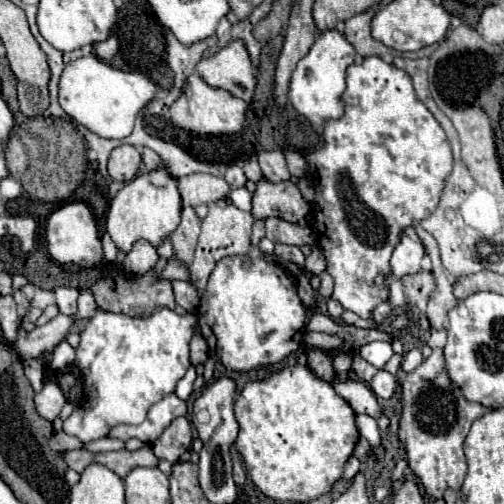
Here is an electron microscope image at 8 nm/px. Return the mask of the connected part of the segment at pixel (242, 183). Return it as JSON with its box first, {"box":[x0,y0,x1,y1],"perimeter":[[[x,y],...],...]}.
{"box":[224,165,248,187],"perimeter":[[[230,165],[224,179],[226,179],[232,187],[246,187],[246,181],[248,181],[246,175],[244,175],[244,171],[242,171],[242,167],[238,167],[238,165]]]}

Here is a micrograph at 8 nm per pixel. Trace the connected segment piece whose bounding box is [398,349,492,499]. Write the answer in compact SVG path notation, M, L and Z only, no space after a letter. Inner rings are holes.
M434 349L428 359L422 361L414 371L406 373L402 379L402 413L398 425L398 439L406 451L408 467L424 487L424 493L434 499L442 499L446 489L458 491L466 477L466 457L464 457L464 439L466 431L466 413L468 413L468 431L472 423L490 413L492 407L480 403L466 403L462 391L450 381L442 349ZM458 391L458 401L456 401Z

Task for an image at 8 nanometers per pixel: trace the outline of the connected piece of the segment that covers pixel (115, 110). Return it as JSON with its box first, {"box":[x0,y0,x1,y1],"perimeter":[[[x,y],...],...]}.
{"box":[60,57,158,139],"perimeter":[[[82,57],[72,61],[60,79],[60,105],[80,125],[104,139],[124,139],[132,133],[136,115],[156,99],[158,83],[138,71],[112,69],[98,57]]]}

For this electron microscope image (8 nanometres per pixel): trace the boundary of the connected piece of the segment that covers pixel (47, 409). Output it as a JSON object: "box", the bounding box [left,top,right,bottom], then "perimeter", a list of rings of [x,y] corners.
{"box":[34,381,66,421],"perimeter":[[[48,381],[48,383],[44,383],[44,389],[34,397],[34,403],[36,403],[38,413],[40,413],[44,419],[54,421],[54,419],[60,415],[60,409],[64,407],[66,397],[64,397],[62,389],[60,389],[56,383]]]}

